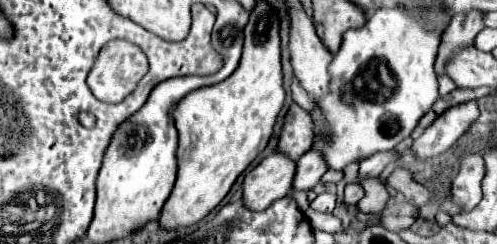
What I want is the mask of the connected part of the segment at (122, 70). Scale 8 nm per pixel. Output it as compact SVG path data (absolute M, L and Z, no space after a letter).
M115 40L101 50L97 72L89 74L87 84L97 100L107 104L119 104L135 90L145 72L145 54L125 40Z

